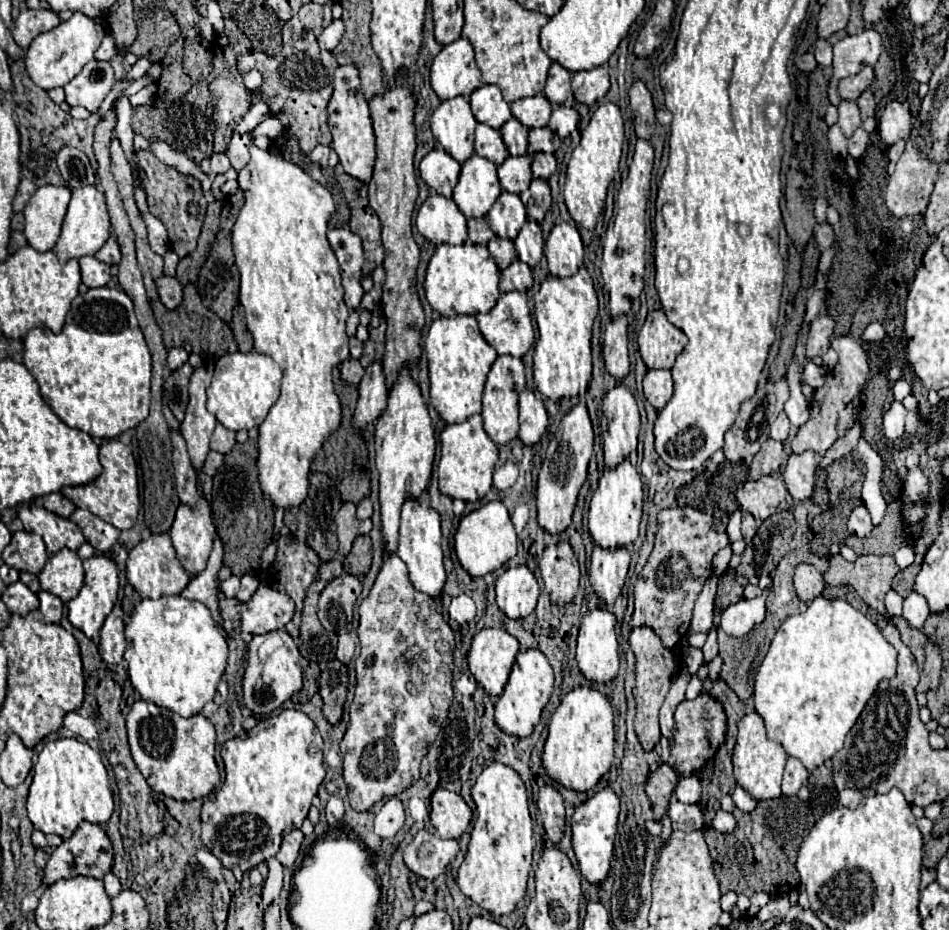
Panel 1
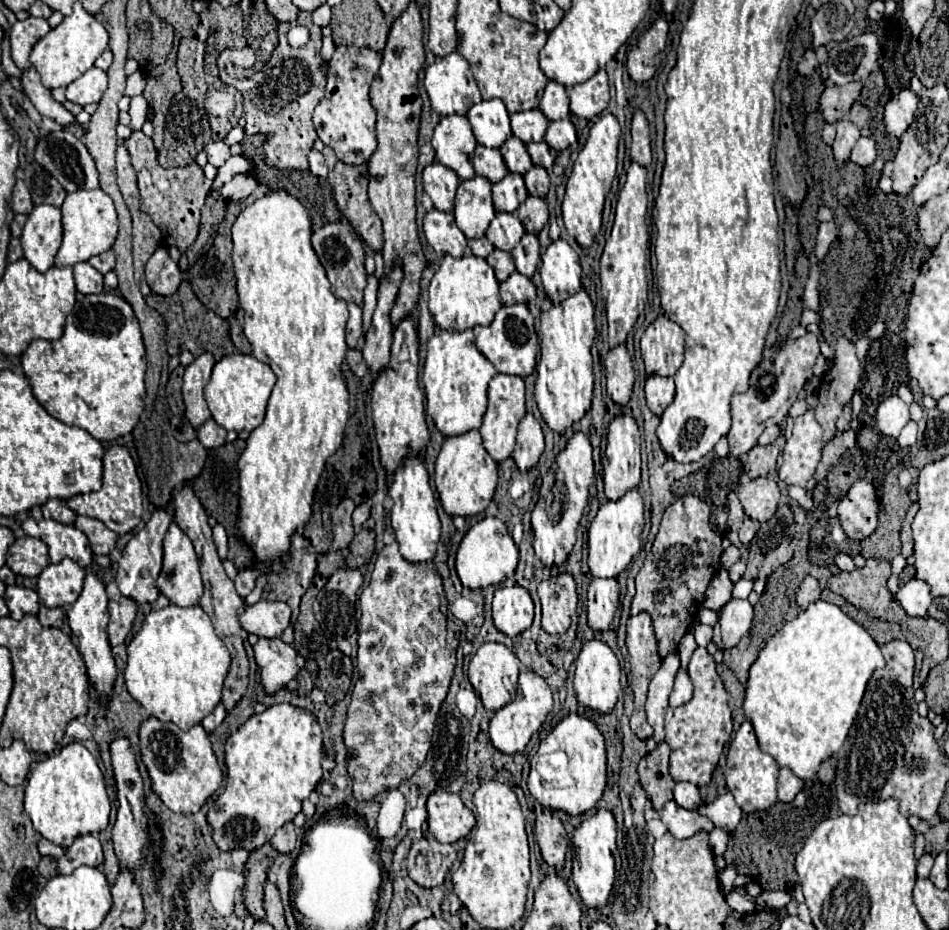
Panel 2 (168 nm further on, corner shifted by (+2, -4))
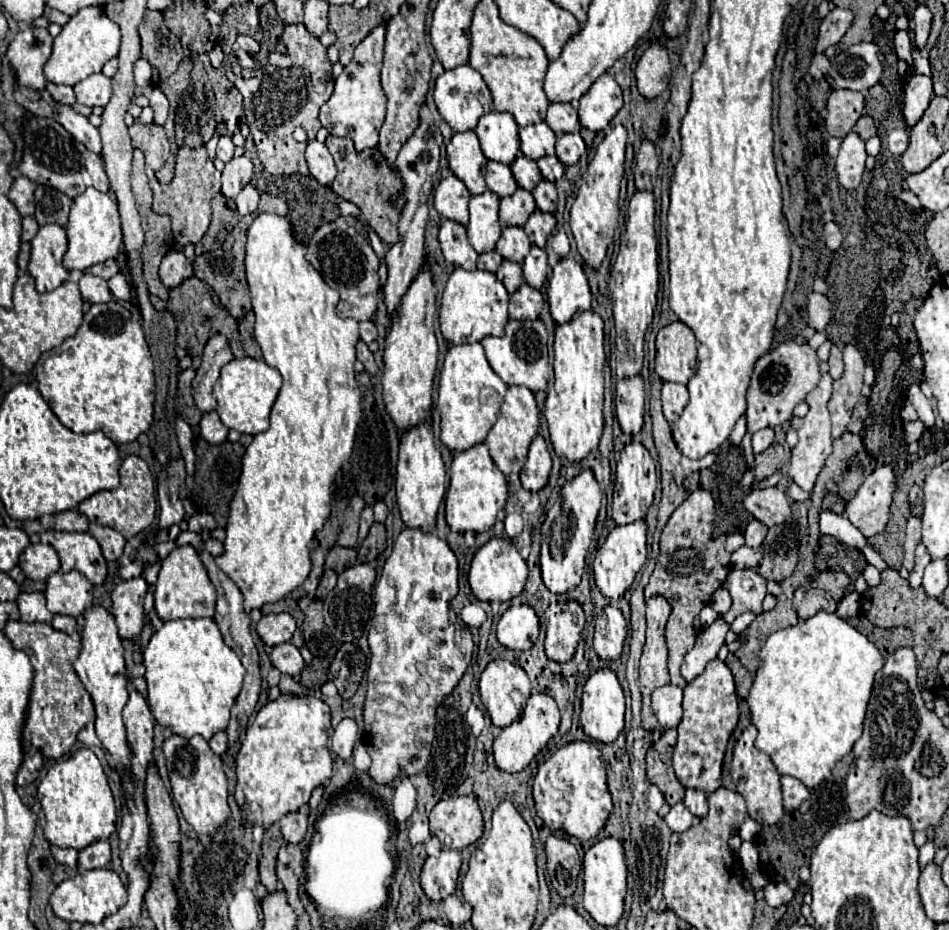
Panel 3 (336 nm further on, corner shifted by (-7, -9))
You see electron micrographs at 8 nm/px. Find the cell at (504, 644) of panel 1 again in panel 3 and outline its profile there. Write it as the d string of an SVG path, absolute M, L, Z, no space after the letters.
M494 659L482 671L478 691L492 723L506 727L520 717L530 697L530 681L520 665Z

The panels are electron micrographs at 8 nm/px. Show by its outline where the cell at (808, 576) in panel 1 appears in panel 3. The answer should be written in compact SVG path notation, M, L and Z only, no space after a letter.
M798 589L794 593L794 609L800 619L808 619L818 611L834 611L836 601L822 589Z

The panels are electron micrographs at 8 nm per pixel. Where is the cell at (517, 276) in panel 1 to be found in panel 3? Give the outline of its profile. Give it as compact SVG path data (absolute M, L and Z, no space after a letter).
M526 283L516 293L510 295L510 319L518 319L518 321L536 319L542 307L544 307L542 293Z

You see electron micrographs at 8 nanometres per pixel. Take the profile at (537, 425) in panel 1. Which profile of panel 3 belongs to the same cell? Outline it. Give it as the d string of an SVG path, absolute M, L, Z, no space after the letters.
M536 435L530 443L530 451L524 463L524 469L520 471L520 481L530 491L540 491L550 475L552 469L552 455L548 451L548 445L542 435Z

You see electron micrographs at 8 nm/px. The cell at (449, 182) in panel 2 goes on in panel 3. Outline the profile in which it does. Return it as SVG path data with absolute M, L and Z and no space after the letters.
M456 175L442 177L434 189L436 211L442 217L462 225L468 223L468 199L470 199L470 191Z

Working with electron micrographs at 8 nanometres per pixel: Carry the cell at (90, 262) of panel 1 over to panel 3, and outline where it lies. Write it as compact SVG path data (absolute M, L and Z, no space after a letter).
M84 273L82 279L78 281L78 287L80 287L82 299L88 301L88 303L108 303L112 299L110 289L108 289L108 283L102 277Z

